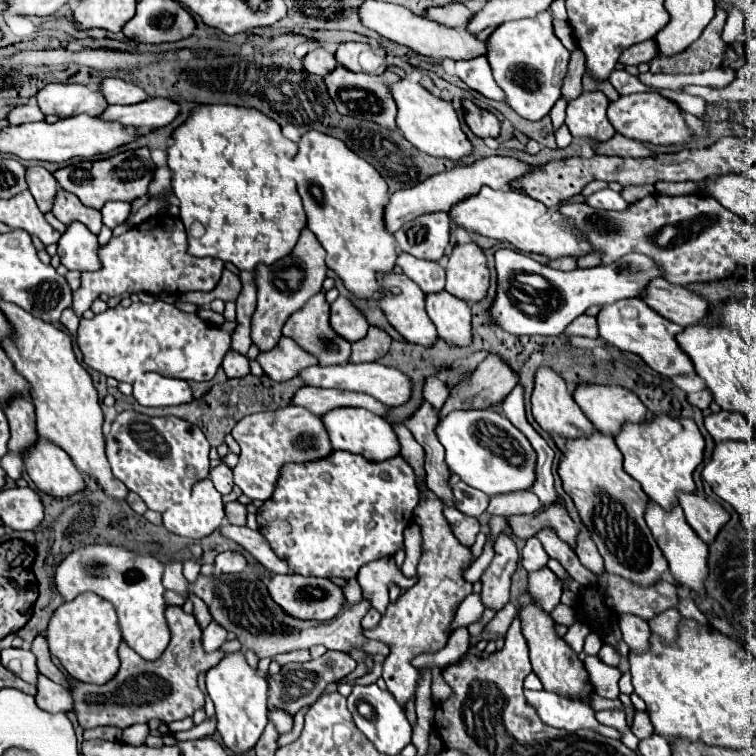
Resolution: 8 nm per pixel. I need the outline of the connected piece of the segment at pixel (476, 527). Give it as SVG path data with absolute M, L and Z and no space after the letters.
M446 507L444 517L452 525L452 531L456 533L456 537L462 545L472 545L476 541L476 535L480 531L480 523L476 517L468 517L468 515L460 513L456 507L450 507L450 509Z

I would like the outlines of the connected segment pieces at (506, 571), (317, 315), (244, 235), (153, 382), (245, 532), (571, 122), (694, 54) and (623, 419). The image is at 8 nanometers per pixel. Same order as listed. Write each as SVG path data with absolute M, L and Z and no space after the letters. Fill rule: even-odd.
M500 533L494 543L494 559L482 575L482 601L486 607L502 609L510 601L510 579L518 565L518 549L514 539L506 533Z
M318 293L314 295L306 305L304 309L292 313L286 323L284 323L284 329L282 333L290 339L294 339L306 353L314 355L318 359L318 365L344 365L348 363L350 359L350 347L352 343L346 341L344 337L340 337L332 325L330 325L330 303L326 301L324 293Z
M196 105L196 107L192 107L188 119L178 129L174 129L172 141L174 143L168 147L168 169L172 171L172 191L180 201L180 219L182 219L186 229L190 229L190 225L194 221L200 221L206 227L206 233L200 239L194 239L194 237L188 235L188 245L190 245L188 253L190 255L194 255L194 257L216 257L216 259L234 263L242 271L254 271L254 267L258 263L274 263L276 259L290 253L290 249L296 245L296 241L300 237L302 227L306 227L306 213L302 209L302 197L296 191L296 183L286 183L280 177L278 169L276 169L276 155L282 155L282 153L284 155L294 155L296 153L296 143L282 135L280 125L272 117L266 117L258 109L238 107L238 105Z
M144 373L134 385L132 395L140 405L162 407L162 405L182 405L192 401L190 385L184 379L170 379L160 373Z
M230 523L222 525L218 531L220 531L220 535L222 535L224 539L230 539L230 541L238 543L242 549L246 549L246 551L248 551L258 563L262 563L266 569L270 569L270 571L274 571L274 573L282 573L282 575L292 573L292 571L288 569L288 565L284 565L284 561L280 561L280 559L272 553L268 541L266 541L258 531L252 531L252 529L248 529L248 527L230 525Z
M584 91L568 103L566 125L574 137L584 141L604 141L616 131L606 117L608 97L602 91Z
M716 9L714 19L702 31L702 35L684 51L664 57L654 57L648 65L652 73L702 73L722 65L726 43L722 39L722 27L726 23L726 11ZM714 45L714 49L712 49Z
M578 385L574 401L600 433L616 437L624 423L644 423L646 405L624 387Z

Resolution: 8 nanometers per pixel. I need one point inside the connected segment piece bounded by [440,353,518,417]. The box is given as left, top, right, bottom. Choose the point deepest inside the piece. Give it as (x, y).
(494, 378)

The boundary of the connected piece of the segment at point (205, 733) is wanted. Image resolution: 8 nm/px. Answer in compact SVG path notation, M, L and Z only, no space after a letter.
M208 717L208 719L204 719L200 725L196 725L196 727L194 727L194 729L190 729L190 731L174 733L174 737L176 737L178 741L186 741L186 739L200 739L200 737L210 737L214 731L216 731L216 717Z

